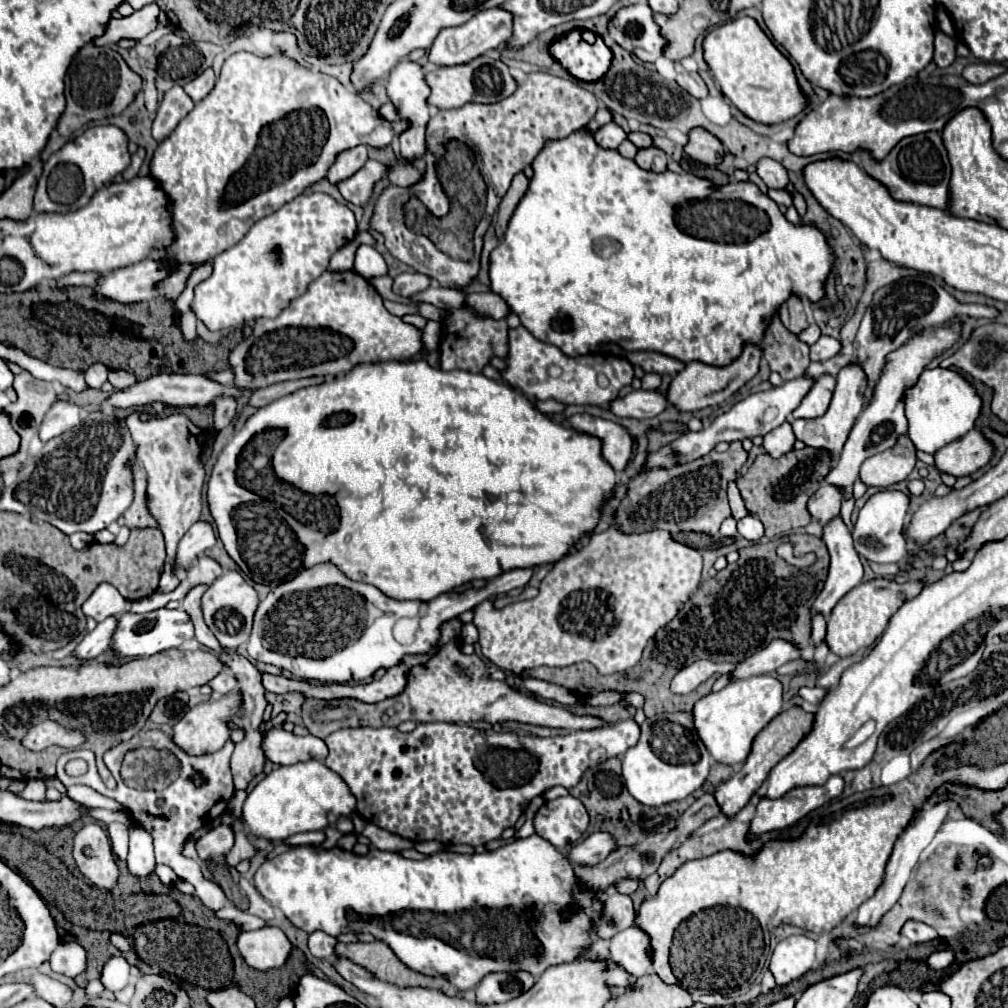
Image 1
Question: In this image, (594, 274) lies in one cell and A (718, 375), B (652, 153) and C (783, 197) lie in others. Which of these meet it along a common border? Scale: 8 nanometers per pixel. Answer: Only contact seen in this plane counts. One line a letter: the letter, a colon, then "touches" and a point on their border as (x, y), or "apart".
A: touches (730, 362)
B: touches (647, 169)
C: touches (771, 199)

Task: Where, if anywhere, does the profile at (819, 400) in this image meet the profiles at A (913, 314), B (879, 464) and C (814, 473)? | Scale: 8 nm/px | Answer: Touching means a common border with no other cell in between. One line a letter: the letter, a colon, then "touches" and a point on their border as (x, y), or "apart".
A: touches (823, 373)
B: apart
C: apart

